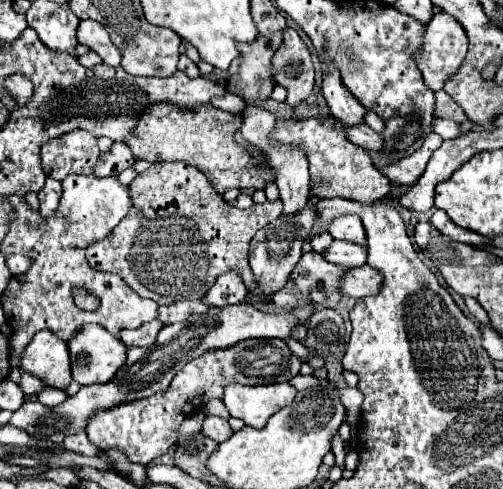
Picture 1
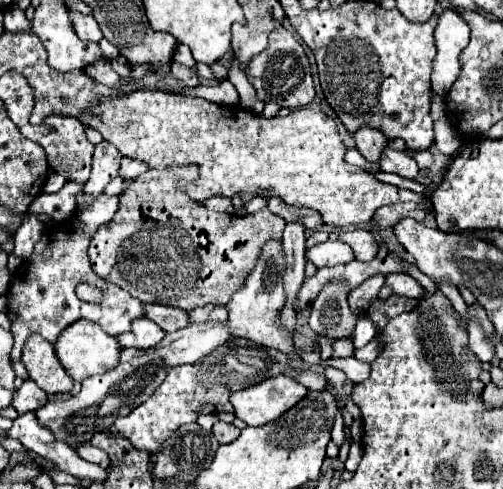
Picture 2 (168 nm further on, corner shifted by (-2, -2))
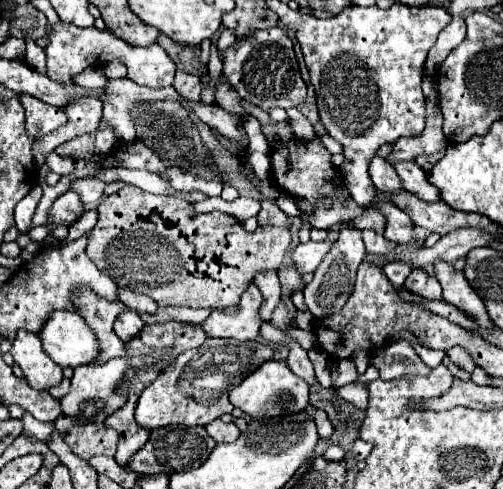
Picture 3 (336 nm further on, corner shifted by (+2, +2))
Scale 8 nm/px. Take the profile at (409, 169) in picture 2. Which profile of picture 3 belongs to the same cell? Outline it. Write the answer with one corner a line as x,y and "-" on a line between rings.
402,160
402,162
394,162
392,166
398,172
398,176
402,180
402,186
408,192
414,192
416,196
422,196
422,200
440,200
438,190
426,180
424,170
416,162

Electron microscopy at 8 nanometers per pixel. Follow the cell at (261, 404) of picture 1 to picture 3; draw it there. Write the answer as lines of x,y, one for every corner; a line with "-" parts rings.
268,360
258,368
258,372
252,372
242,384
238,384
230,392
232,406
240,408
244,414
248,414
252,420
258,418
274,418
282,414
300,412
308,406
308,382
298,378
294,372
290,372
288,364
282,360

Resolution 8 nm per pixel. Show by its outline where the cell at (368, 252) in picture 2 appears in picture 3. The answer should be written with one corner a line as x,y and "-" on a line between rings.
360,230
360,234
362,234
364,246
366,246
366,252
370,252
370,254
390,254
396,248
394,242
386,240
384,236
376,234
374,230

